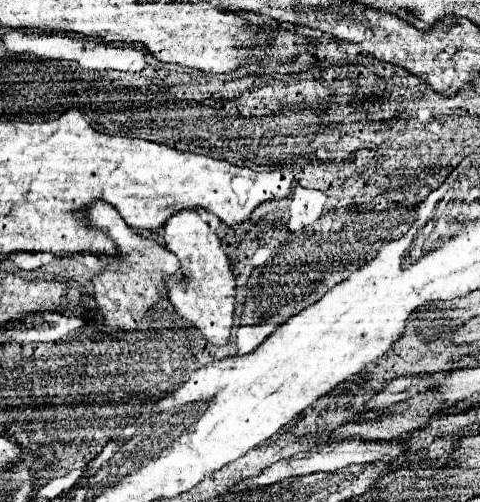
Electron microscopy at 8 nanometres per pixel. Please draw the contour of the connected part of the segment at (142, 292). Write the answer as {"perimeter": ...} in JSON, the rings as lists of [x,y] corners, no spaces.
{"perimeter":[[[99,201],[85,211],[85,219],[89,219],[91,227],[105,231],[119,245],[117,257],[99,257],[107,263],[117,263],[121,267],[117,271],[105,271],[103,275],[93,279],[95,307],[109,323],[117,325],[121,331],[139,331],[137,325],[145,317],[145,313],[153,309],[163,297],[167,297],[167,279],[181,269],[181,263],[171,251],[157,245],[155,241],[143,239],[131,227],[127,227],[115,207]]]}

